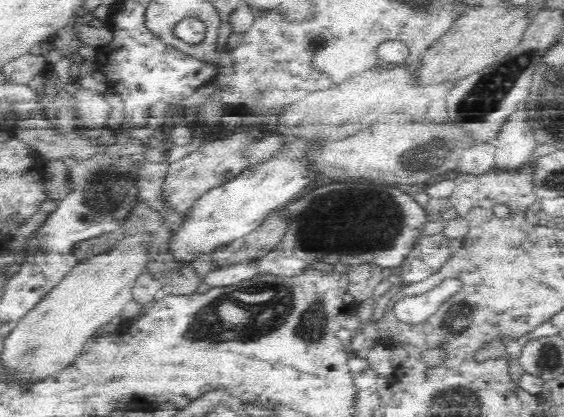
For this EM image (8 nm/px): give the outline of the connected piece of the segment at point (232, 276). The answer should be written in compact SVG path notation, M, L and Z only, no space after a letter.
M357 177L355 180L346 180L346 184L342 184L344 180L334 181L334 184L326 184L326 186L315 187L314 190L309 189L296 202L284 210L284 214L290 220L288 232L284 236L284 240L278 244L276 249L273 249L265 256L250 258L236 264L219 264L213 265L212 270L200 279L200 282L208 284L208 286L230 286L230 284L242 283L242 280L253 278L254 276L268 273L270 275L300 275L306 268L309 268L310 263L315 261L336 263L340 262L346 266L359 264L374 264L380 266L380 269L386 268L388 273L395 267L400 266L402 261L410 255L417 242L420 240L422 228L431 222L433 214L426 206L418 204L412 193L402 192L394 186L384 186L382 184L372 184L369 179L360 180Z

